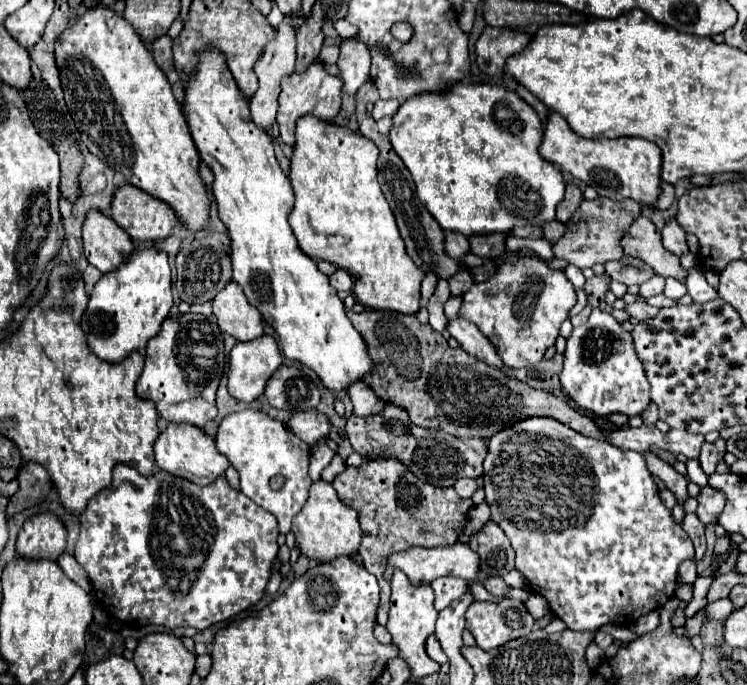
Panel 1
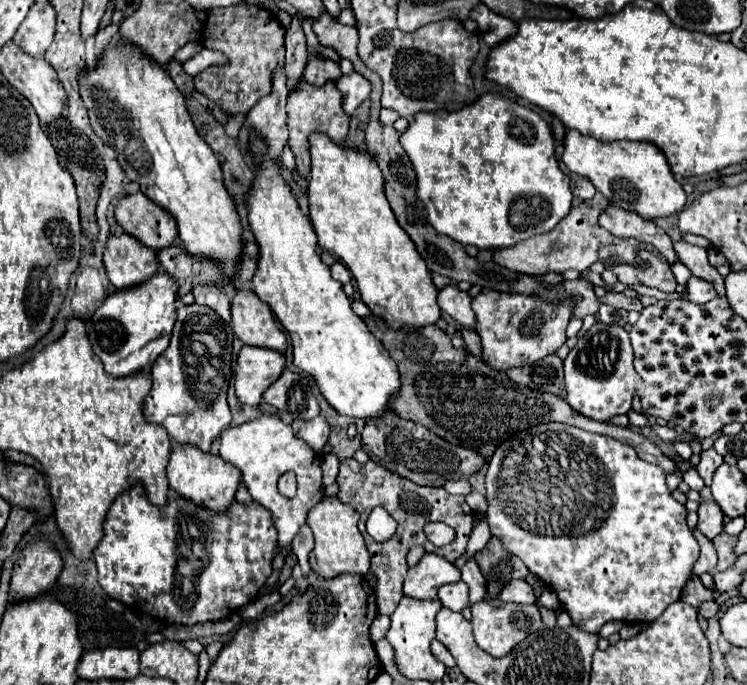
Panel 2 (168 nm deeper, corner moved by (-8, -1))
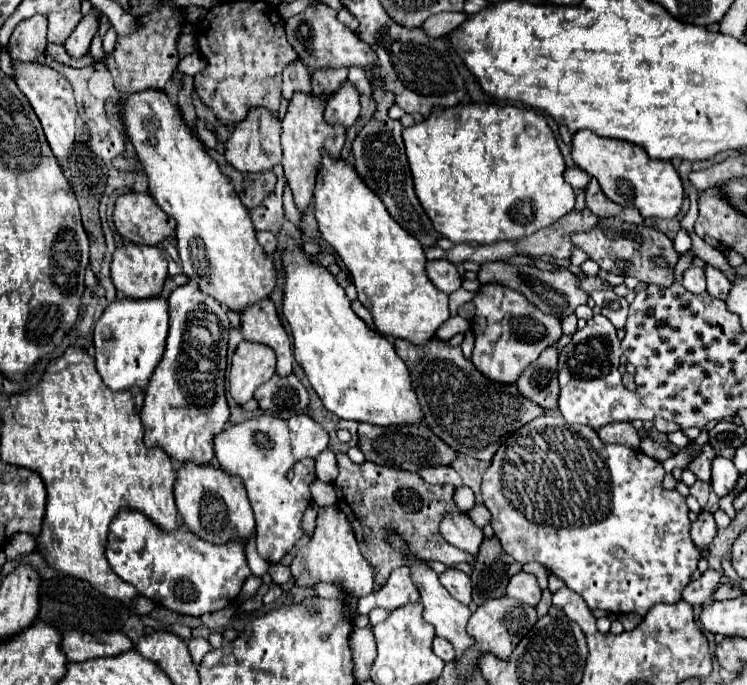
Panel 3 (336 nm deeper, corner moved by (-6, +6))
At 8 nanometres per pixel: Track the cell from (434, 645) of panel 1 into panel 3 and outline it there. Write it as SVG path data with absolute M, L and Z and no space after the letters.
M438 636L434 638L434 654L440 656L444 662L452 662L456 658L456 652L454 652L452 644L444 638L438 638Z

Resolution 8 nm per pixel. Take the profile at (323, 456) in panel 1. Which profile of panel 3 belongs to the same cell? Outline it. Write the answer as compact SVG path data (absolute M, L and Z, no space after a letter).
M324 450L324 452L320 452L320 456L318 458L314 458L314 462L316 462L316 474L318 474L318 478L322 480L322 482L334 482L336 478L338 478L338 466L336 466L336 456L334 456L334 452L332 450Z

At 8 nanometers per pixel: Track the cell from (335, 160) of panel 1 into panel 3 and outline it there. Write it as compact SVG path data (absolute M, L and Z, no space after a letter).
M326 160L322 166L322 180L318 180L318 188L314 190L314 206L322 238L334 248L334 254L350 272L358 300L364 308L370 310L376 330L384 336L402 338L414 346L430 342L440 324L450 318L450 310L448 296L442 290L434 288L426 276L426 256L418 240L414 240L408 232L402 232L402 228L390 220L390 214L386 212L382 200L378 200L378 196L374 196L374 192L362 184L362 178L356 174L354 166L342 160Z

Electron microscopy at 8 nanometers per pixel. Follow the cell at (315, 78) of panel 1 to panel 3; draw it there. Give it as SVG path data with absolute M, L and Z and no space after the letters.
M296 92L288 106L288 112L282 120L282 148L284 148L282 166L284 166L284 176L288 180L288 186L292 190L292 196L294 196L294 204L300 214L304 214L312 202L316 176L318 176L320 164L322 164L322 150L326 150L330 158L338 160L340 150L344 146L346 130L334 128L322 120L324 104L326 102L318 96L306 96L302 92Z

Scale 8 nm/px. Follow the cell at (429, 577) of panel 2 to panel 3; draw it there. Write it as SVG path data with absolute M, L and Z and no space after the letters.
M400 566L400 568L392 570L388 582L378 592L372 592L370 596L364 596L358 602L358 612L368 614L376 606L382 606L390 612L402 604L410 604L410 602L418 602L418 600L420 600L420 596L418 596L414 582L408 576L408 568Z

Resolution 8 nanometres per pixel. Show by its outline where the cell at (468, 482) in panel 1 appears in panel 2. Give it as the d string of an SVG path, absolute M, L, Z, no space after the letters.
M458 479L458 481L448 481L444 485L444 489L450 491L452 495L464 495L466 497L472 491L472 485L470 485L468 479Z

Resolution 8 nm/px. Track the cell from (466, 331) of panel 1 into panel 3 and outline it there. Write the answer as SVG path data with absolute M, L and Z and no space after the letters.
M448 260L426 262L426 274L434 282L434 286L440 288L442 292L454 292L462 286L462 280L460 280L456 266L450 264Z

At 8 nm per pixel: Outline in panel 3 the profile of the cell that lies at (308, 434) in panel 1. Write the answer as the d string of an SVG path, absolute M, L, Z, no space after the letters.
M296 414L288 420L292 456L296 460L316 458L328 446L328 434L308 414Z

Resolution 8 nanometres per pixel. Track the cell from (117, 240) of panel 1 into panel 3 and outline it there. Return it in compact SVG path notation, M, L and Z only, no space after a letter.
M126 242L114 252L112 282L126 298L142 300L160 296L166 280L168 262L160 248Z

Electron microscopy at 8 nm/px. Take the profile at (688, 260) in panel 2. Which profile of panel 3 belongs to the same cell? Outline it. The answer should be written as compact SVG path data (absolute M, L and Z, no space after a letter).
M712 266L706 268L706 278L708 278L708 294L714 298L720 298L720 300L726 300L728 292L730 292L730 280Z

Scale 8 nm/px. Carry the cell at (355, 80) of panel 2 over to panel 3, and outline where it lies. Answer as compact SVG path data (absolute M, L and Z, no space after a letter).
M352 82L342 84L342 88L328 98L326 110L324 110L324 120L328 124L340 124L344 128L352 128L354 122L360 116L360 102L358 102L358 92Z

